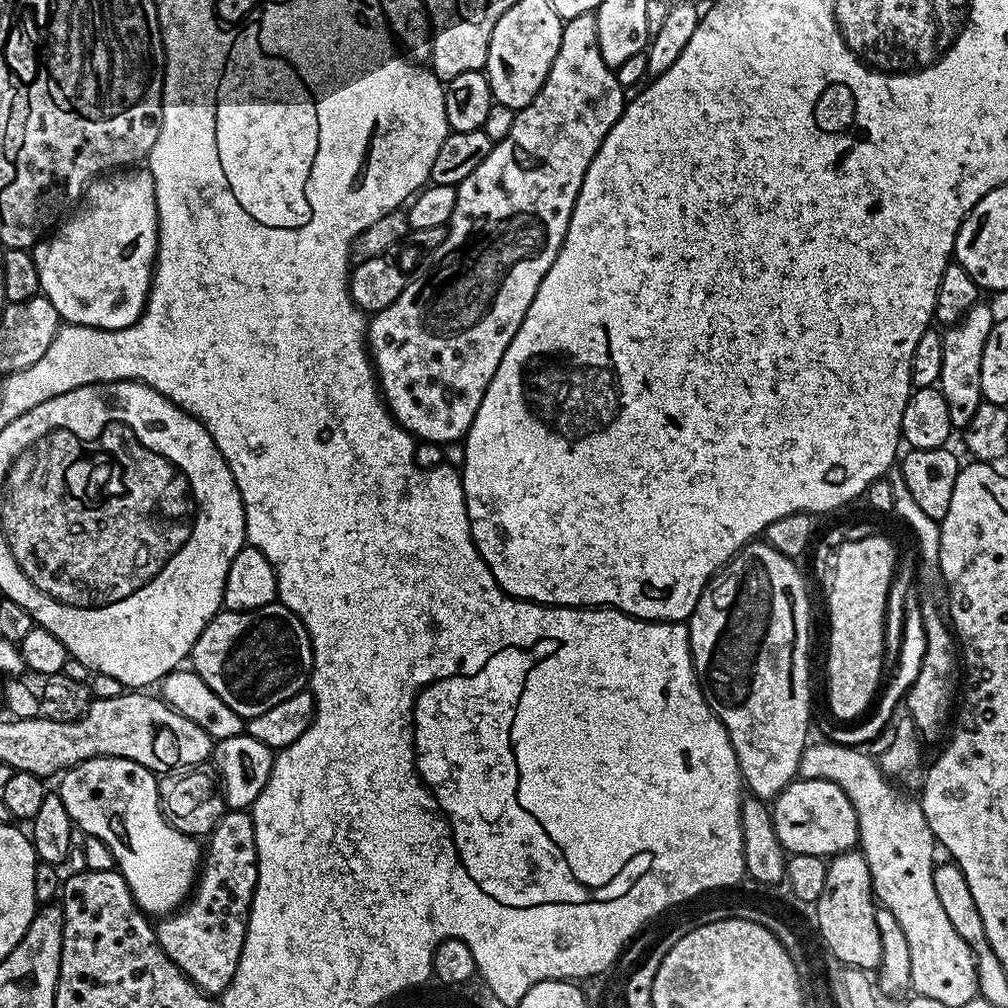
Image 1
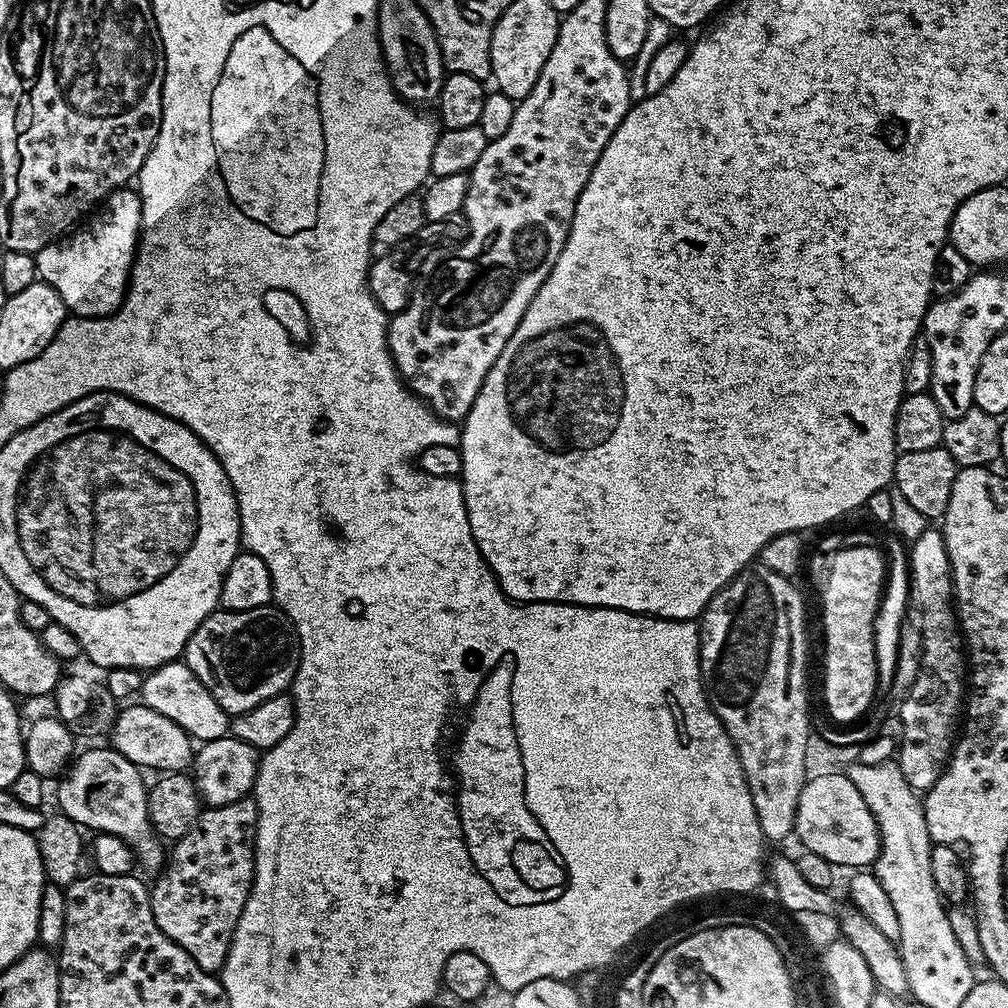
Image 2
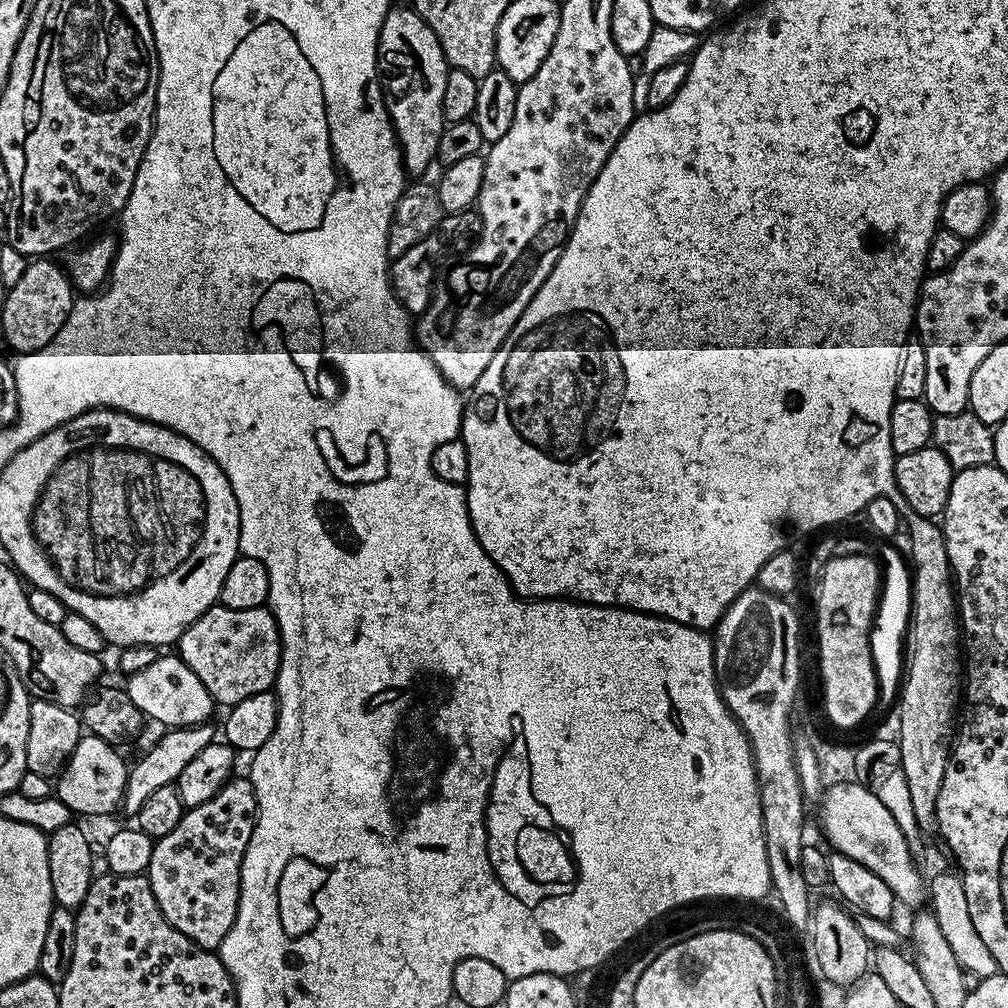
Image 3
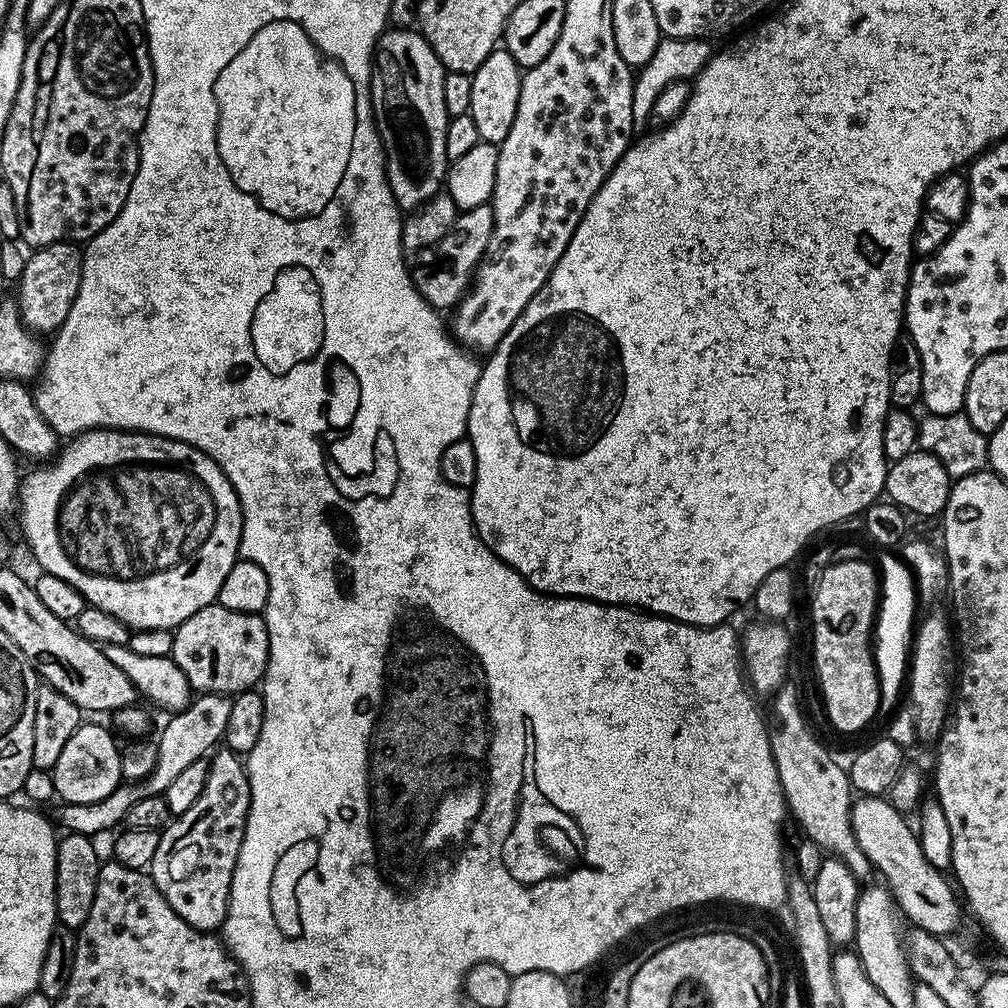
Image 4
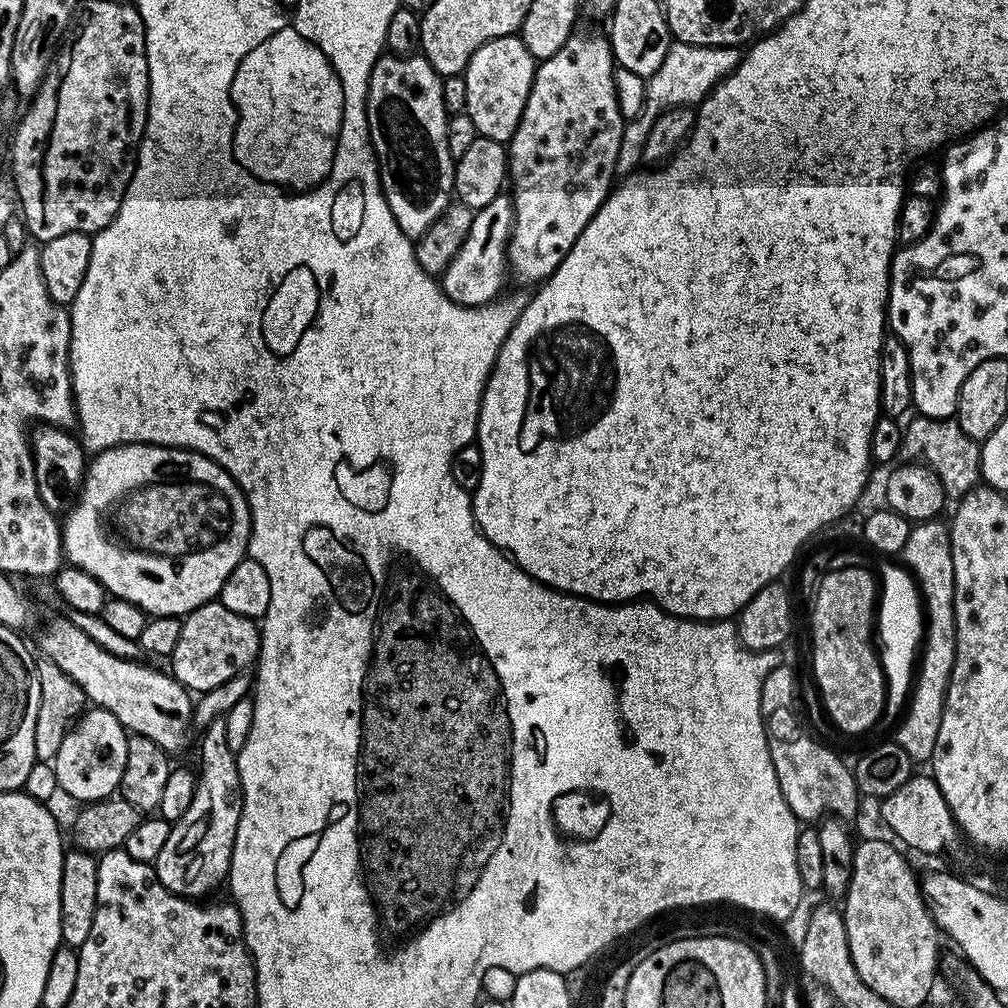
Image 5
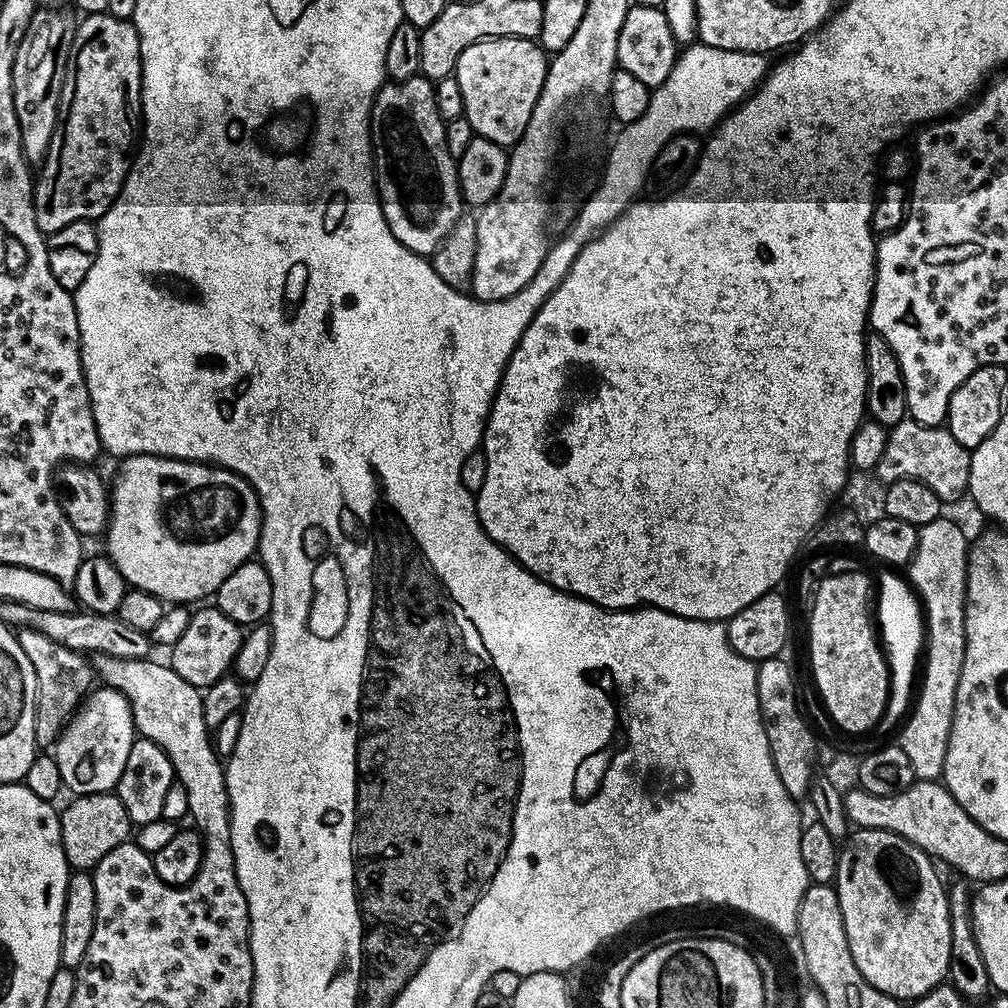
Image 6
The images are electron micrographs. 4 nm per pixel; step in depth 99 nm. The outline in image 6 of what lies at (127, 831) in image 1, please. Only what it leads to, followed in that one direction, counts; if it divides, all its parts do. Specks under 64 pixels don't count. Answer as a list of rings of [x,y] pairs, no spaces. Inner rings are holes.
[[[97,687],[85,699],[54,745],[54,755],[58,770],[62,770],[64,788],[70,790],[69,793],[81,796],[113,791],[122,778],[122,770],[136,735],[136,725],[132,723],[132,706],[127,698],[113,688]]]

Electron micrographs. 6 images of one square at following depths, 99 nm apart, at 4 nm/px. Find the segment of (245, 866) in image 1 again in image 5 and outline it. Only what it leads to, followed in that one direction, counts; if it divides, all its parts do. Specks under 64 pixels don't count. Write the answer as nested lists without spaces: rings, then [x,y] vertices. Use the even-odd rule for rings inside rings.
[[[224,716],[215,717],[208,726],[202,730],[204,736],[200,740],[200,768],[196,778],[194,798],[190,802],[190,810],[182,814],[172,824],[170,838],[162,845],[158,854],[154,871],[156,878],[162,882],[166,890],[170,890],[175,896],[187,896],[189,898],[204,898],[207,892],[215,890],[219,884],[223,885],[228,879],[228,871],[232,869],[232,851],[234,850],[234,838],[238,830],[238,822],[242,818],[242,806],[244,805],[244,791],[242,790],[242,778],[238,770],[236,753],[230,750],[226,742],[226,722]]]

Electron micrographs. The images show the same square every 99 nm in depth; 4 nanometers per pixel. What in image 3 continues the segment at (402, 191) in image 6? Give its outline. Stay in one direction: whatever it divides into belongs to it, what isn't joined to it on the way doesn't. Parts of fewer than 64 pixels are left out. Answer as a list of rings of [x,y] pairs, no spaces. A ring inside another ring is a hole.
[[[415,7],[389,8],[382,22],[382,30],[376,47],[376,70],[379,86],[384,91],[384,105],[388,111],[388,118],[392,121],[392,129],[400,142],[400,155],[404,157],[404,171],[409,177],[419,177],[416,175],[426,171],[436,160],[438,138],[446,123],[442,114],[442,94],[446,91],[446,78],[450,65],[448,59],[442,54],[442,46],[434,30],[426,26],[426,22],[418,15]]]

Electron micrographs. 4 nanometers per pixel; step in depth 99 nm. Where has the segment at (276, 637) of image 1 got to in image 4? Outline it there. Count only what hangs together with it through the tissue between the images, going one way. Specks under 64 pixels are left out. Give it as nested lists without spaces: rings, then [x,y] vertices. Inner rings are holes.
[[[218,602],[207,604],[172,632],[170,657],[197,693],[239,694],[263,681],[268,665],[268,627],[263,615],[226,610]]]

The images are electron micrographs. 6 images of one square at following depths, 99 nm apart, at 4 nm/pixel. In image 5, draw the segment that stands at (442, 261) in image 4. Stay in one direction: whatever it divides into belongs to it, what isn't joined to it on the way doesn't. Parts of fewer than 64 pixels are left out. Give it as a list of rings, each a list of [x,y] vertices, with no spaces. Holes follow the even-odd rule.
[[[501,194],[494,198],[494,202],[490,202],[485,208],[476,212],[466,242],[462,242],[458,254],[454,254],[450,266],[444,271],[442,277],[444,293],[463,308],[482,308],[497,299],[505,291],[504,279],[507,281],[510,276],[508,240],[511,237],[512,197]]]

